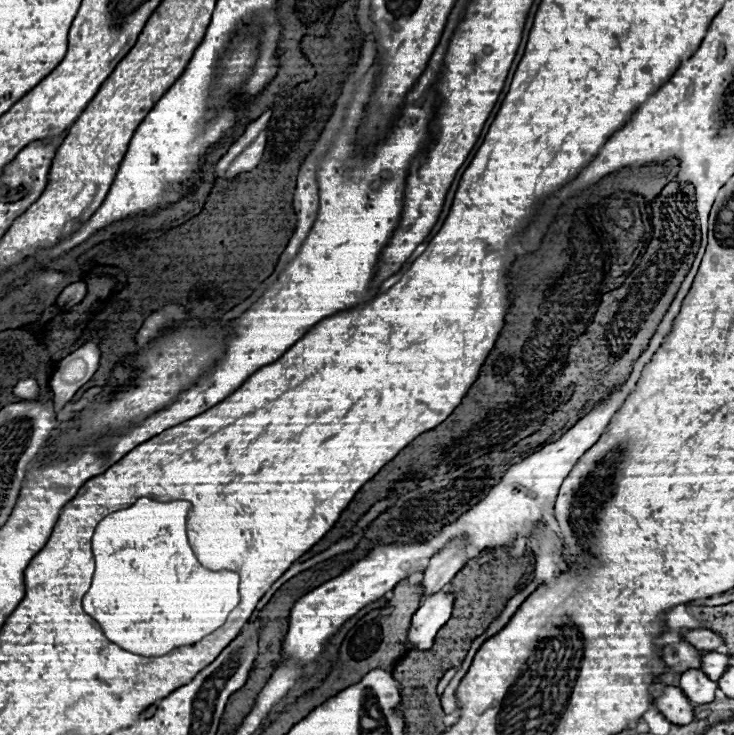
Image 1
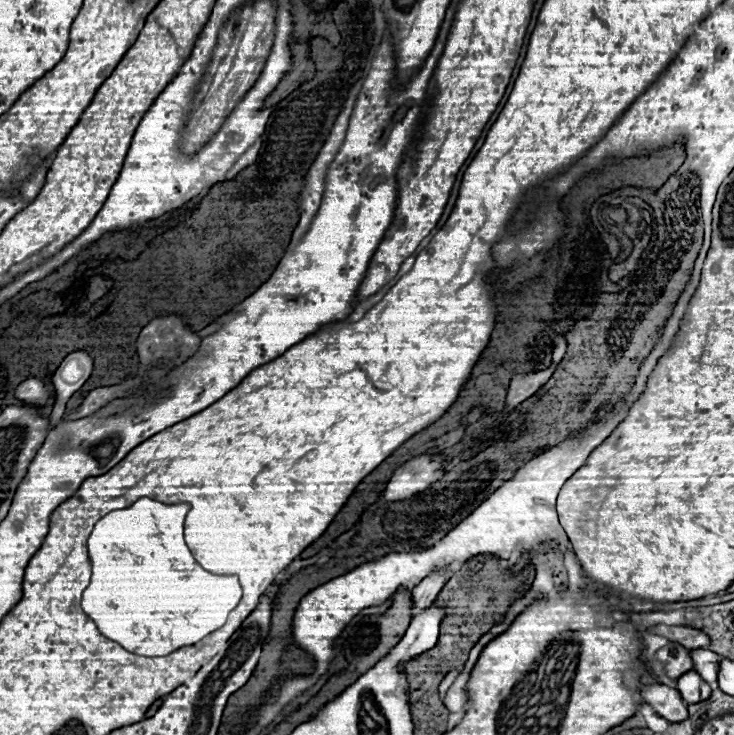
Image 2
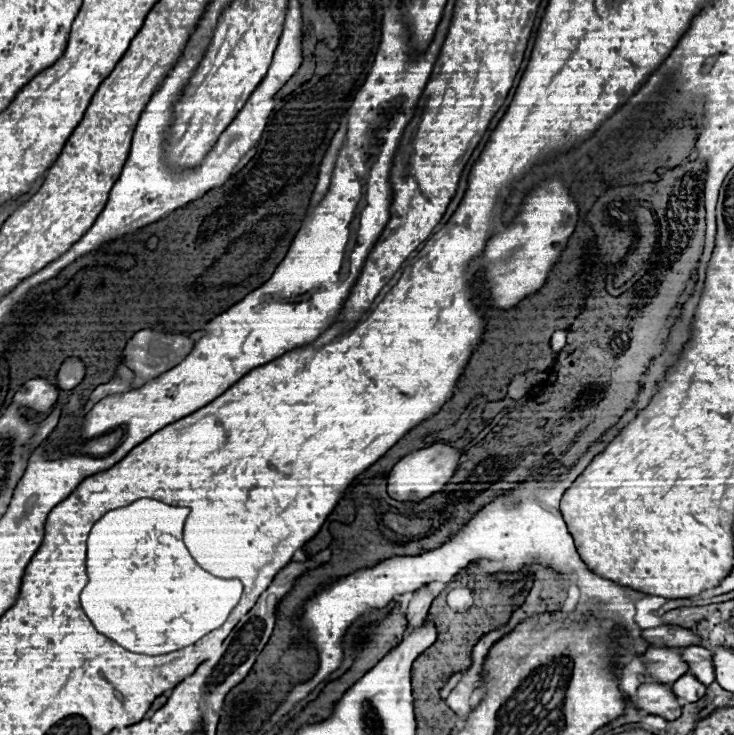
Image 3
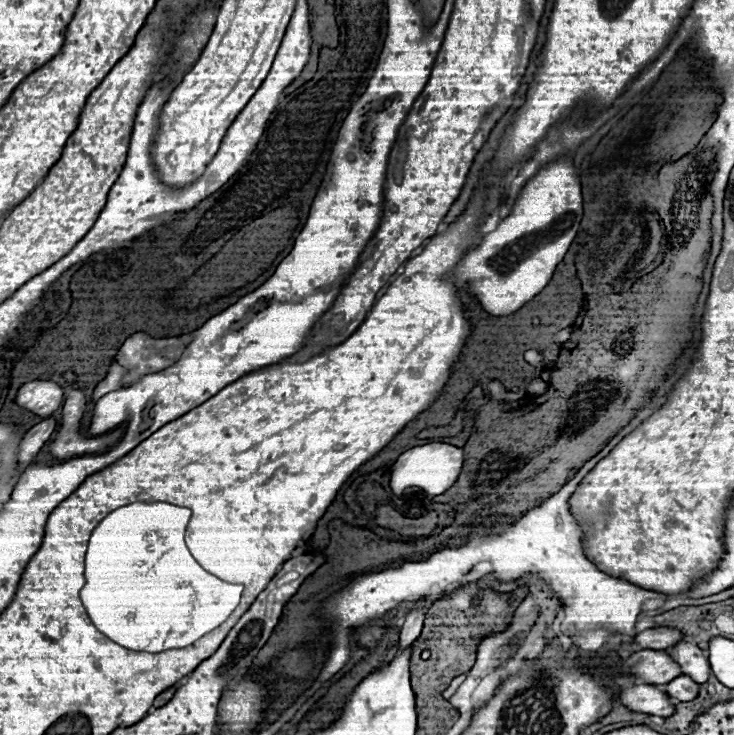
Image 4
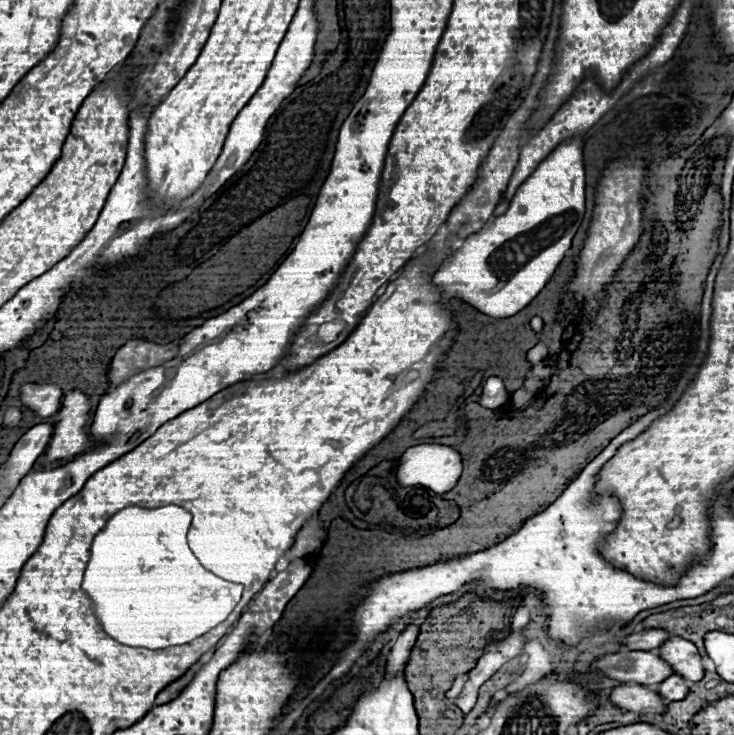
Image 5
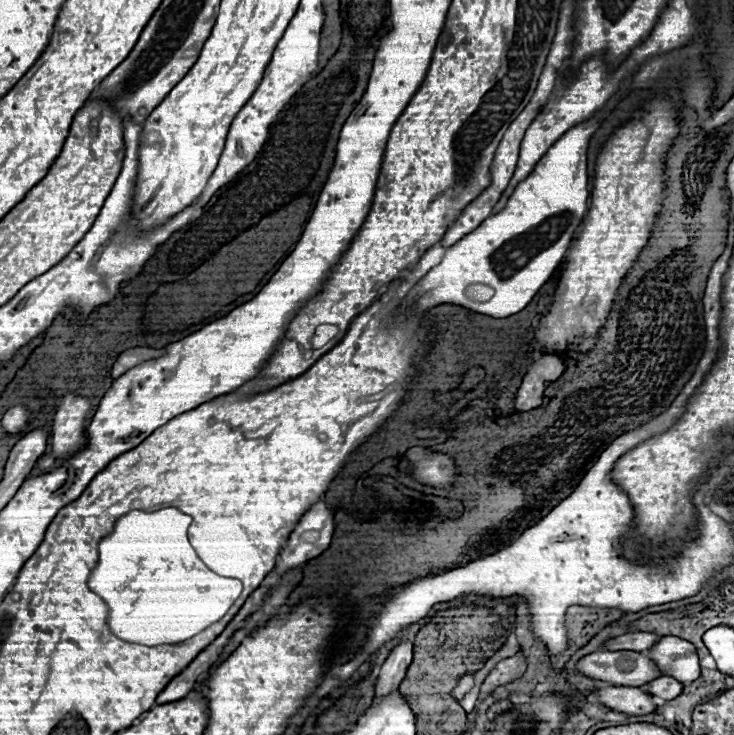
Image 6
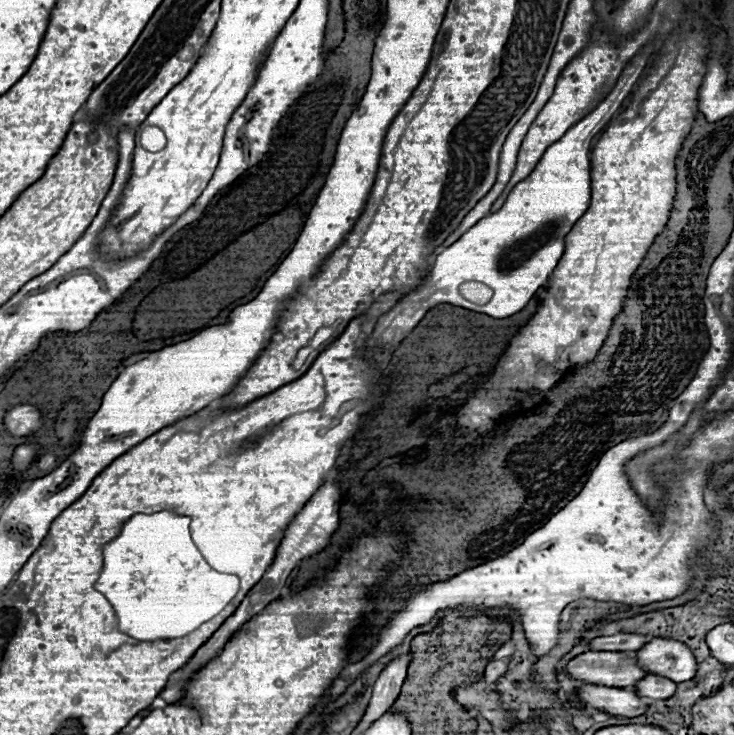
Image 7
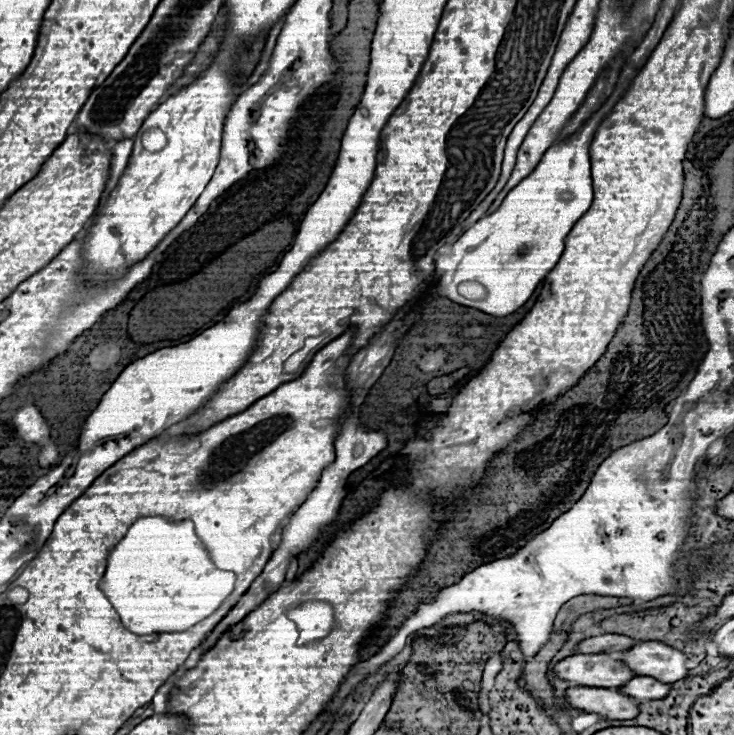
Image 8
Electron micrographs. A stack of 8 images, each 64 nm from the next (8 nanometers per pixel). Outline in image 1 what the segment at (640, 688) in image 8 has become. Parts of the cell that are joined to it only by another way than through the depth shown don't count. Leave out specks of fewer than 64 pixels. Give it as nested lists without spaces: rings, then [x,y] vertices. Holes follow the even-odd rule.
[[[690,668],[690,670],[682,672],[680,688],[684,690],[684,694],[688,696],[688,700],[692,704],[710,704],[710,702],[714,702],[718,684],[712,682],[702,670]]]

